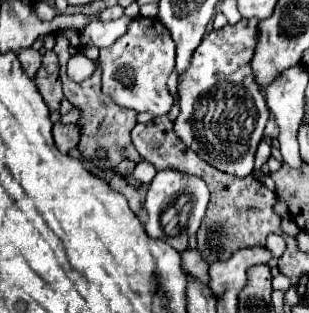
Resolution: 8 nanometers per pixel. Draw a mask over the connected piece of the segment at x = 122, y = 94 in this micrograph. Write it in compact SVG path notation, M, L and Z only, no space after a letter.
M135 19L121 39L111 47L101 49L99 59L103 67L103 91L115 103L133 111L149 111L153 115L169 113L173 97L167 89L167 79L175 67L175 43L159 19Z

